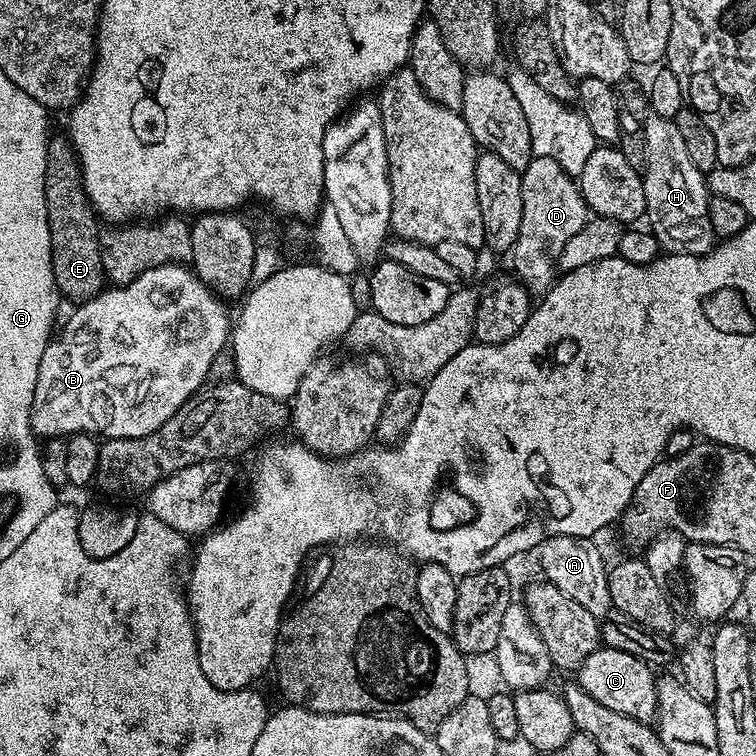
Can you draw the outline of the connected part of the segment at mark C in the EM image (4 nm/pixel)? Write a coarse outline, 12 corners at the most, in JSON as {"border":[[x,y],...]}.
{"border":[[601,646],[578,669],[594,702],[656,719],[653,665]]}

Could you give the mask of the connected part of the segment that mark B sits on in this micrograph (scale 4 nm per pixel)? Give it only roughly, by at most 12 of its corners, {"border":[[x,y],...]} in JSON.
{"border":[[167,264],[48,341],[32,434],[142,438],[209,379],[225,301]]}

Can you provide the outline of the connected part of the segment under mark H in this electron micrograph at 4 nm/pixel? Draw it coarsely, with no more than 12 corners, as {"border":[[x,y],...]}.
{"border":[[644,118],[647,227],[668,254],[714,237],[675,119]]}

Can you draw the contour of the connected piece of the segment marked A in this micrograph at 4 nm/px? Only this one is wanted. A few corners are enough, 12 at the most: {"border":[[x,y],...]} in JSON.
{"border":[[591,539],[538,549],[543,579],[598,618],[613,611],[608,568]]}

